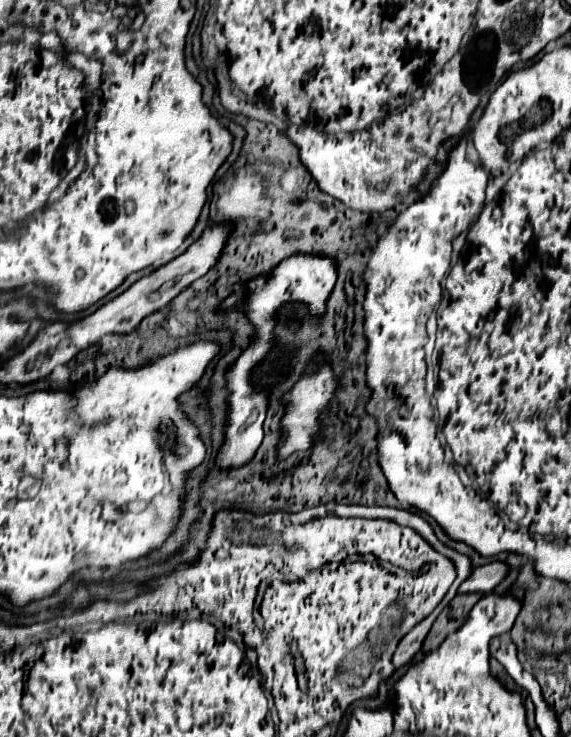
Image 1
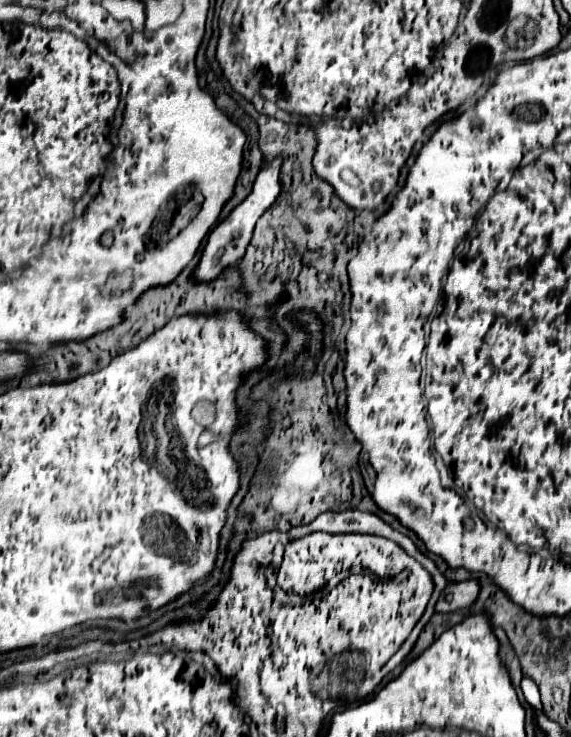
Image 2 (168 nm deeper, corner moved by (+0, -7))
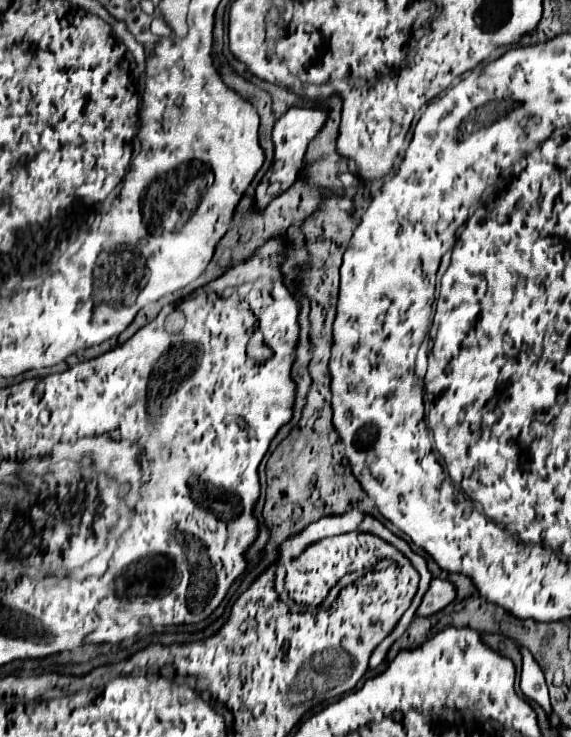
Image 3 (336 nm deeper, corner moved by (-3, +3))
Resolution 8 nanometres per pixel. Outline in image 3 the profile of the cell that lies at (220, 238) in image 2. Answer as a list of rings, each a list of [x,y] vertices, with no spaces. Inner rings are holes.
[[[291,107],[281,119],[277,119],[273,127],[273,145],[275,145],[275,157],[273,157],[273,169],[265,173],[257,187],[257,197],[255,197],[255,209],[263,211],[265,205],[269,205],[279,193],[285,193],[299,177],[299,171],[303,167],[303,155],[307,151],[309,141],[317,135],[321,125],[325,123],[325,109],[305,109],[305,107]]]

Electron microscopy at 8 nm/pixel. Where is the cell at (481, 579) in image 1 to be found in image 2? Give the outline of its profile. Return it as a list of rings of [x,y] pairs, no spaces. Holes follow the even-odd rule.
[[[464,581],[464,583],[450,583],[442,591],[442,595],[436,601],[436,613],[452,613],[458,609],[466,609],[472,605],[472,601],[478,595],[478,583],[476,581]]]

